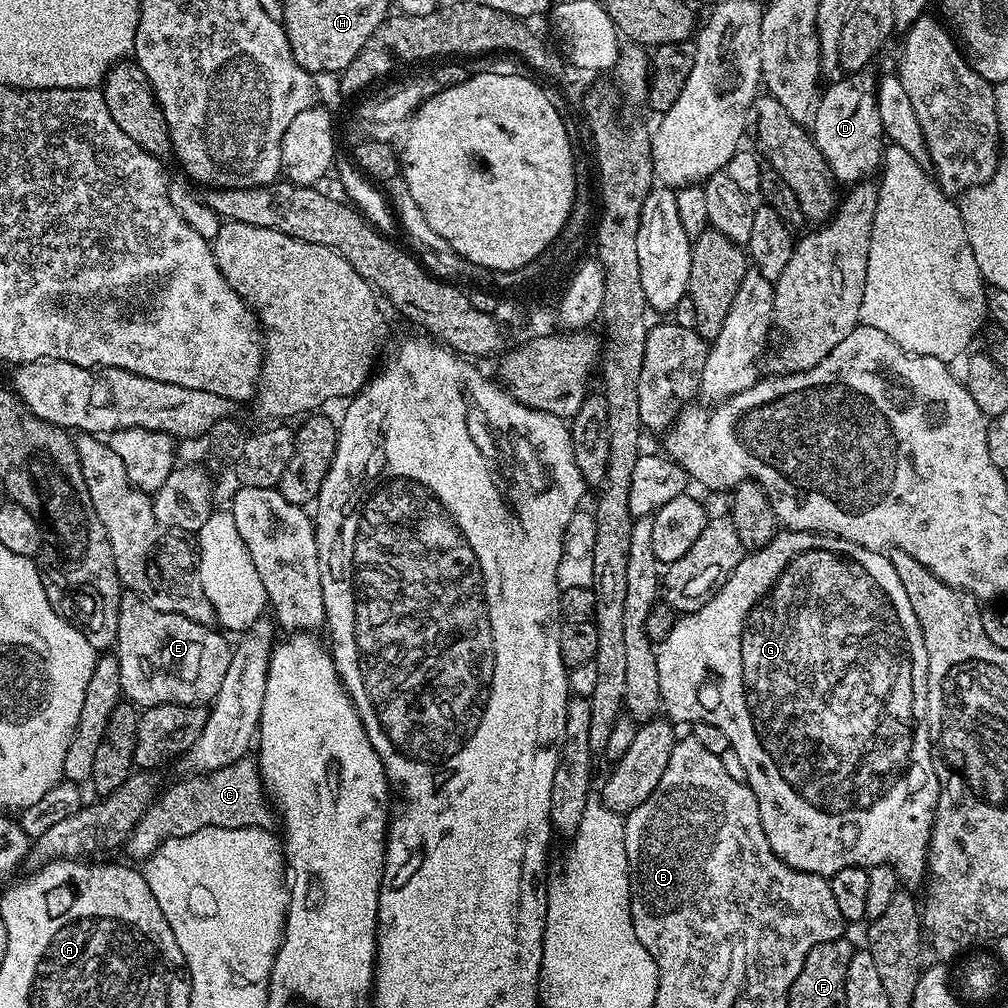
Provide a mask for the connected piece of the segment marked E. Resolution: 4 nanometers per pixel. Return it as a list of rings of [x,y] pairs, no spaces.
[[[125,591],[120,597],[118,634],[114,655],[122,678],[122,693],[137,709],[143,710],[163,703],[181,705],[207,705],[218,694],[222,678],[226,678],[226,666],[230,666],[232,648],[223,631],[207,624],[199,624],[182,614],[154,610],[135,592]]]

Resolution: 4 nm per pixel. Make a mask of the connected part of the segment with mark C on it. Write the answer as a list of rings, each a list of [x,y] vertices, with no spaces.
[[[245,758],[230,766],[222,766],[222,770],[190,774],[186,778],[170,785],[165,792],[163,789],[146,814],[142,814],[138,826],[134,826],[126,851],[136,862],[147,860],[158,846],[162,846],[162,842],[170,838],[182,838],[207,828],[268,828],[274,820],[255,759]]]

